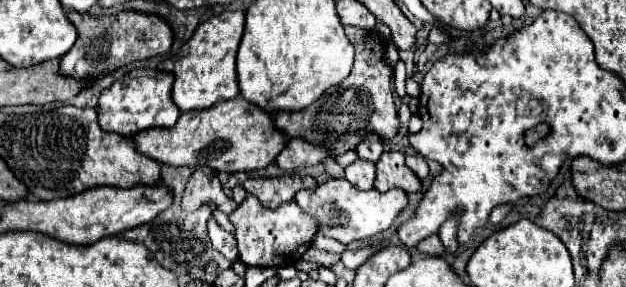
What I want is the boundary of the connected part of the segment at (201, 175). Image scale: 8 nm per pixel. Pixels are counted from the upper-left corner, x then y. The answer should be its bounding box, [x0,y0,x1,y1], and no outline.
[180,168,238,216]

